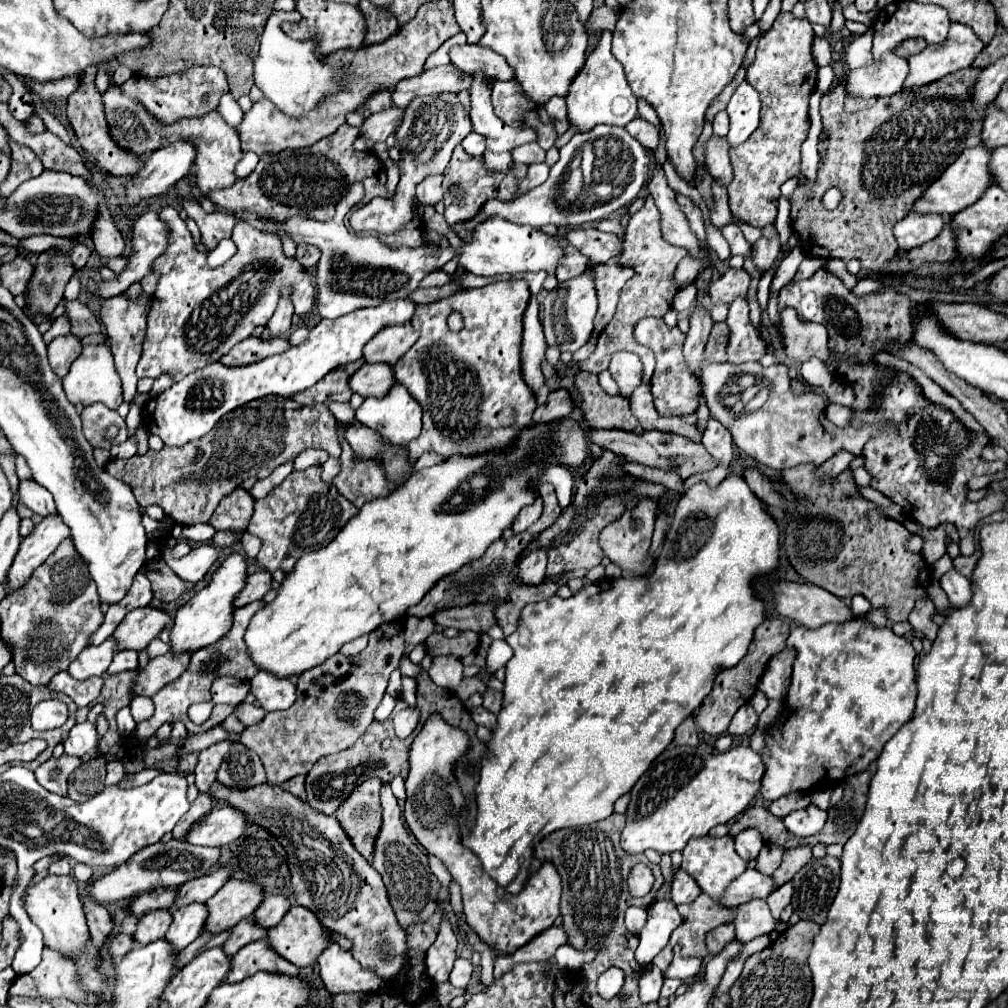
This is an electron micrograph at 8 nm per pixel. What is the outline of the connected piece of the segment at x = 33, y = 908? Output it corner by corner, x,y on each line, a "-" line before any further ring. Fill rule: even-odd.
47,875
39,883
31,885
25,895
25,909
29,919
43,931
43,939
47,947
55,951
65,951
65,953
79,953
87,945
89,931
83,915
77,883
73,877

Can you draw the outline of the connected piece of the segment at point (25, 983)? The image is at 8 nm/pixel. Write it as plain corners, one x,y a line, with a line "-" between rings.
26,974
16,977
15,983
13,983
13,987
11,987
11,991
8,991
8,995
39,997
35,981

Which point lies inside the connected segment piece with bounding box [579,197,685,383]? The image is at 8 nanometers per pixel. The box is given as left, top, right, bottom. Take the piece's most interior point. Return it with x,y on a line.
649,293

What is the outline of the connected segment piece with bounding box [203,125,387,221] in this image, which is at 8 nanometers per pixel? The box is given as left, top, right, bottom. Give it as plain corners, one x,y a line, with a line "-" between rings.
341,125
331,137
325,137
311,149
287,149
287,153
261,157
247,179
237,181
227,189
213,189
203,197
229,213
231,209
255,209
255,213
267,213
277,221
295,213
303,213
317,221
329,221
335,213
335,203
355,181
387,181
385,167
375,153
353,149
357,137
357,127

